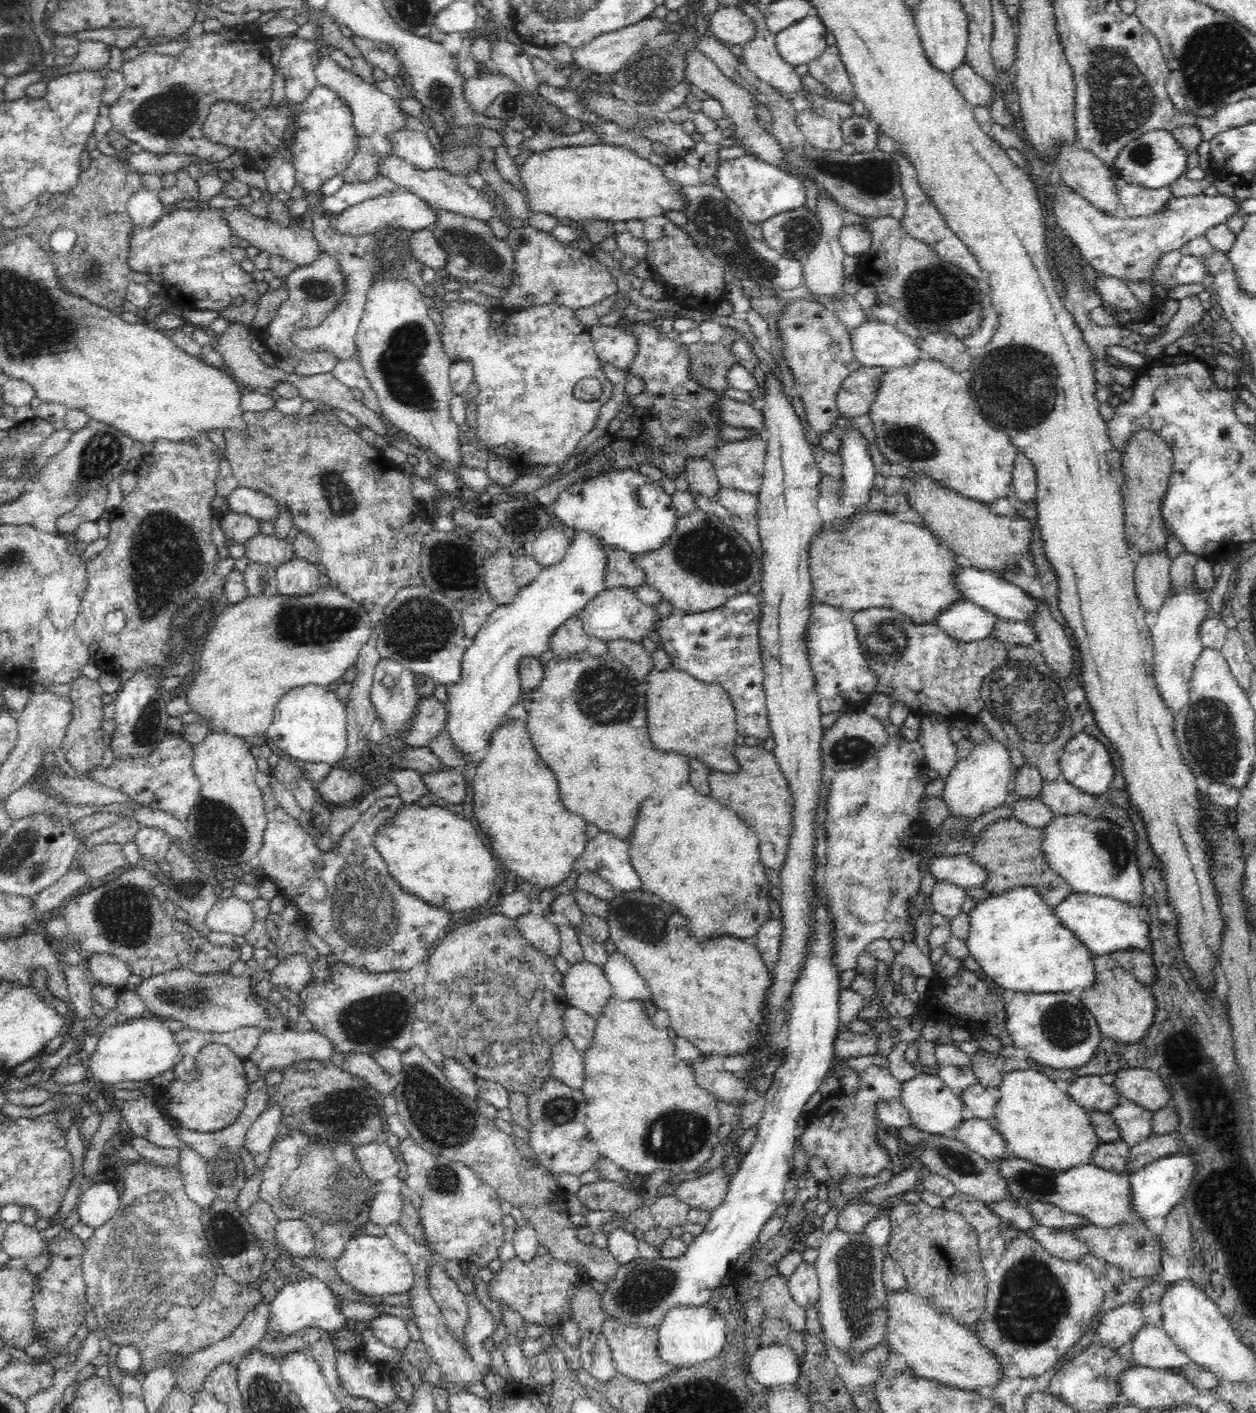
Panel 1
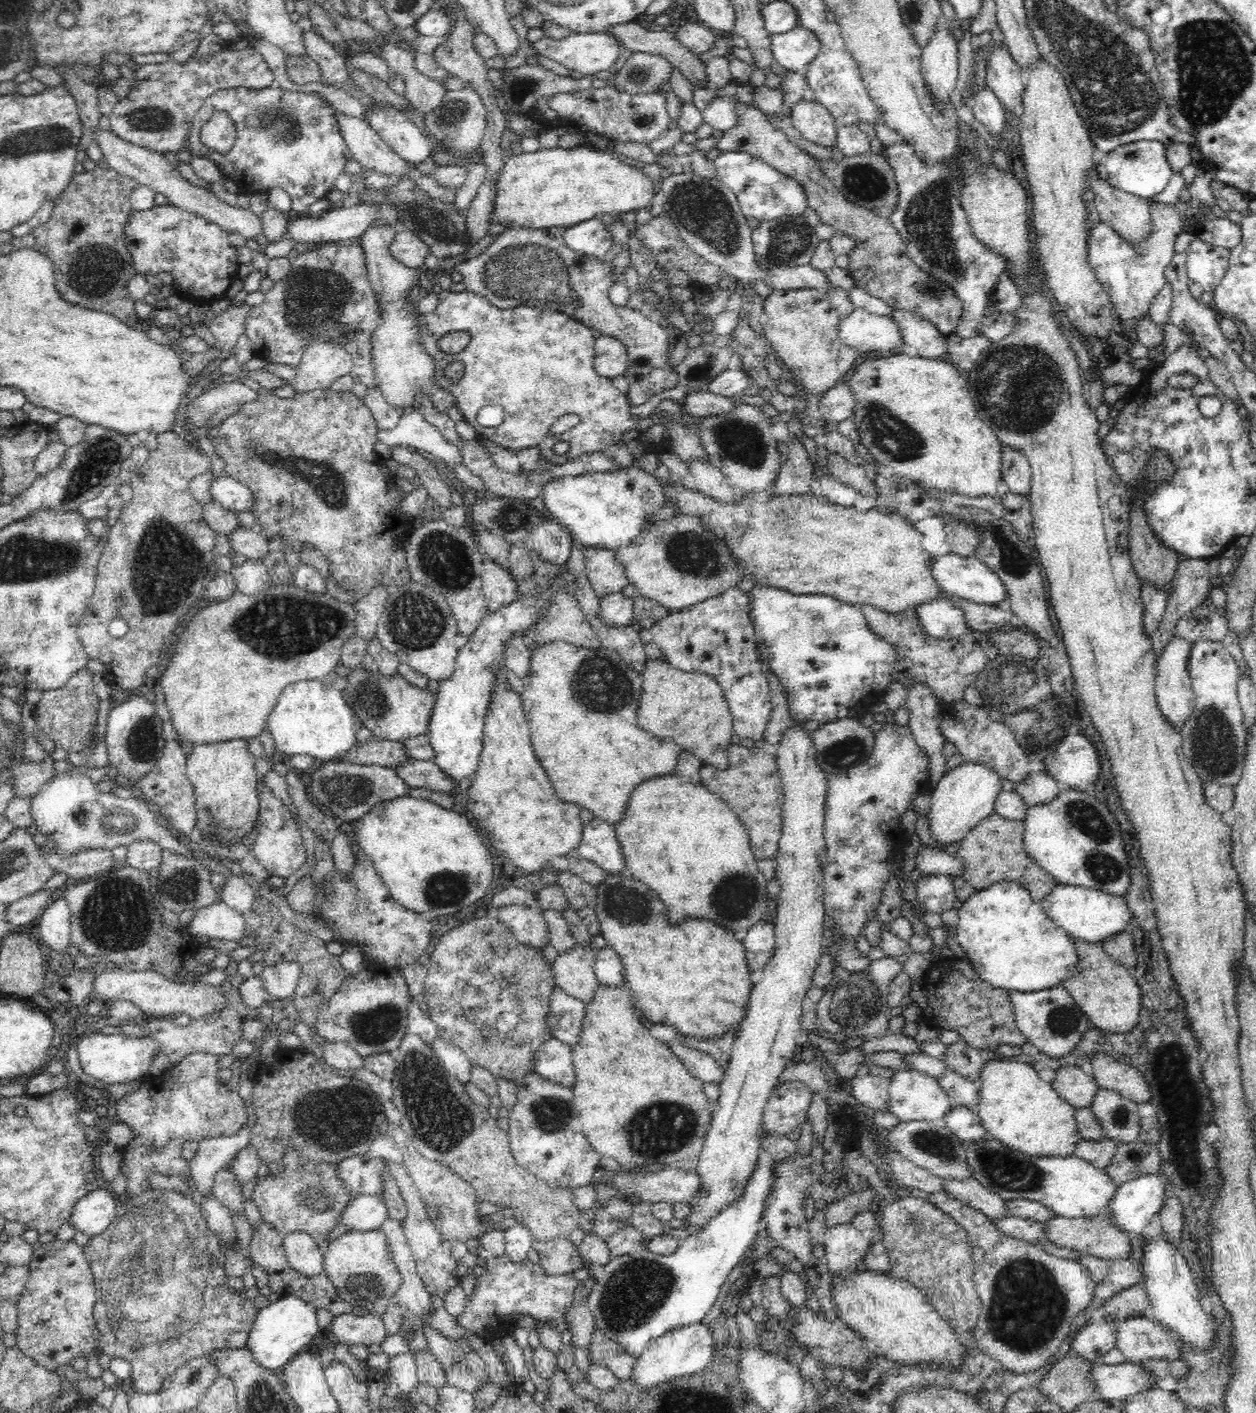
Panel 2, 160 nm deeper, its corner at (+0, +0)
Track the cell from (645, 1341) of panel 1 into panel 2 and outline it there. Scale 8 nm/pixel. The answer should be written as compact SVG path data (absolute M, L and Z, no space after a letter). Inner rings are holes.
M598 1329L592 1333L588 1347L593 1362L605 1364L605 1367L611 1370L619 1380L630 1380L632 1367L638 1356L625 1352L623 1346L604 1336L604 1333Z

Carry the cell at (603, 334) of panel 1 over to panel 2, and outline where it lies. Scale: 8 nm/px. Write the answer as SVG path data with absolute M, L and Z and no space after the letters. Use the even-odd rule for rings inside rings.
M614 335L595 338L595 369L606 378L622 376L627 369L627 347Z

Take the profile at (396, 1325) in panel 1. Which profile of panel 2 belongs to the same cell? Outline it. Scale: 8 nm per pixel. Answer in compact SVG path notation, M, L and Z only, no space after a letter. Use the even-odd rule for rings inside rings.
M352 1312L334 1315L326 1331L329 1336L347 1345L379 1345L388 1336L381 1317L372 1314L354 1315Z

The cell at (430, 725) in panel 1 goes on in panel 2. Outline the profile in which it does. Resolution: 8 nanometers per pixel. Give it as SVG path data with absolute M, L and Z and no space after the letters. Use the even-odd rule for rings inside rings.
M357 665L349 668L343 689L347 703L355 714L359 726L372 731L374 737L402 742L428 732L431 714L435 708L435 694L406 681L401 674L384 678L377 670L370 671Z

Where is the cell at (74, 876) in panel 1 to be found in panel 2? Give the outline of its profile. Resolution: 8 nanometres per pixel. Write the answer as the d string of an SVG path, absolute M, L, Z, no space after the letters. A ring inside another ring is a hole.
M61 888L54 891L40 889L26 898L20 898L19 901L7 905L5 919L12 927L31 924L61 891Z

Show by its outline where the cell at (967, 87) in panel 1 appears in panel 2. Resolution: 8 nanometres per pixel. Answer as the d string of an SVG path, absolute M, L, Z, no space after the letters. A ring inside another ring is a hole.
M984 86L972 102L972 112L978 122L984 125L992 137L1000 139L1007 127L1007 120L1004 116L1004 107L998 100L998 97L989 89Z

